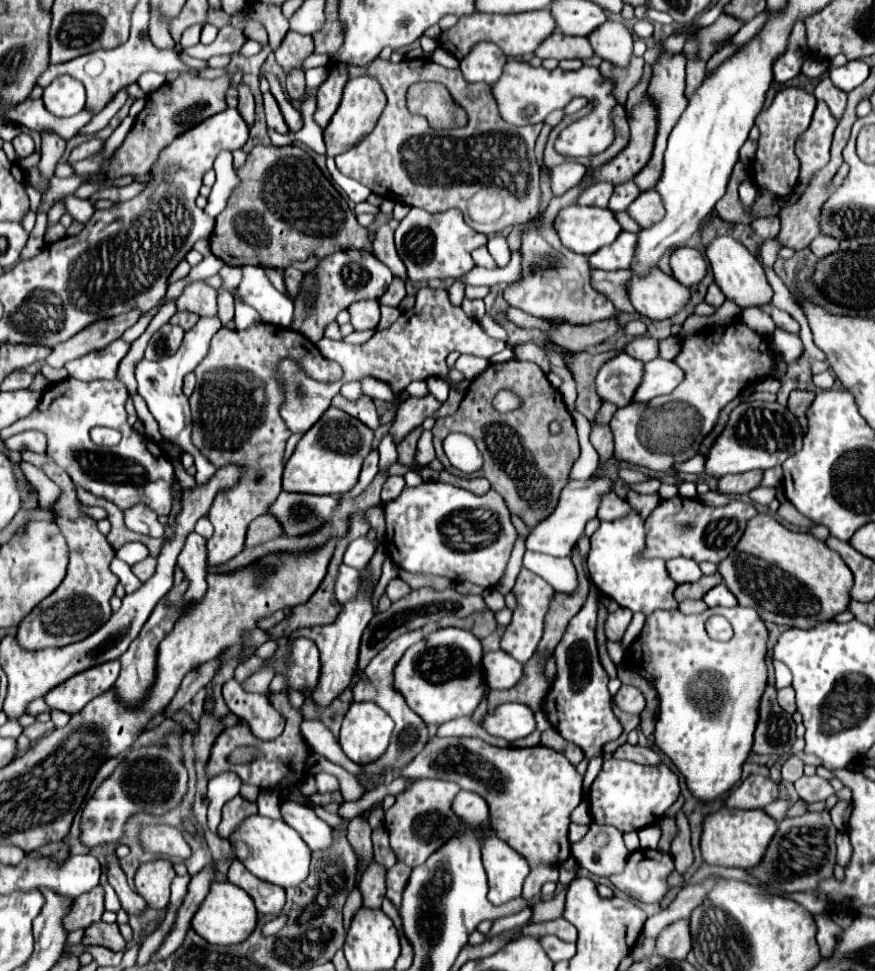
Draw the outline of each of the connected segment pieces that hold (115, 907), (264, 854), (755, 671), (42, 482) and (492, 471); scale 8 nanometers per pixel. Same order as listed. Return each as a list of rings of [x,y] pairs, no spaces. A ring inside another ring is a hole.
[[[103,883],[103,889],[105,889],[105,909],[117,913],[119,911],[119,899],[117,899],[113,887],[109,883]]]
[[[251,815],[237,827],[237,831],[231,835],[229,841],[235,847],[237,859],[245,867],[249,867],[249,871],[255,877],[263,881],[269,881],[273,885],[287,889],[287,887],[297,887],[309,875],[311,849],[305,845],[301,835],[283,821],[273,821],[261,815]]]
[[[715,607],[699,615],[683,615],[675,611],[655,611],[647,617],[641,635],[625,653],[625,663],[631,671],[637,671],[657,687],[659,695],[659,719],[655,725],[655,745],[669,755],[681,775],[687,779],[687,787],[699,803],[711,803],[723,797],[739,779],[741,767],[753,745],[753,731],[759,717],[759,699],[767,683],[767,629],[757,611],[749,607]],[[711,615],[723,615],[733,625],[733,639],[727,643],[713,641],[705,631],[705,621]]]
[[[21,463],[21,467],[23,467],[25,475],[31,479],[31,483],[37,487],[37,491],[41,495],[39,497],[39,507],[41,509],[51,509],[51,501],[59,499],[59,495],[61,495],[59,487],[43,471],[39,471],[37,467],[33,467],[29,463]]]
[[[507,361],[489,365],[471,381],[457,413],[437,419],[433,427],[437,459],[449,473],[463,475],[447,461],[443,453],[443,439],[455,431],[473,437],[483,455],[483,467],[475,475],[489,479],[491,487],[505,499],[509,511],[519,515],[527,527],[537,525],[537,521],[545,519],[549,511],[555,509],[559,493],[567,485],[567,475],[579,457],[579,443],[575,421],[567,411],[561,393],[551,387],[545,373],[535,363]],[[501,389],[513,391],[521,399],[521,405],[513,411],[499,413],[491,401]],[[553,419],[561,423],[559,435],[549,433],[549,423]]]

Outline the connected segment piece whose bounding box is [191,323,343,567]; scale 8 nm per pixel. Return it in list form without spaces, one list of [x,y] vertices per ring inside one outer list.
[[[257,323],[247,331],[231,331],[227,327],[221,327],[215,337],[211,339],[211,349],[207,357],[195,367],[197,375],[197,385],[191,395],[191,413],[193,413],[193,443],[205,453],[211,461],[217,461],[217,465],[225,465],[229,461],[235,461],[245,467],[245,477],[241,479],[239,485],[233,489],[227,489],[219,493],[211,505],[209,511],[209,521],[215,527],[213,537],[207,541],[207,565],[217,567],[233,559],[243,551],[243,541],[245,541],[245,531],[247,525],[263,515],[269,505],[277,499],[281,491],[281,473],[283,473],[283,453],[285,453],[285,443],[291,437],[289,427],[279,415],[279,405],[283,401],[283,395],[273,379],[273,369],[275,363],[281,357],[293,357],[301,363],[301,367],[317,381],[337,381],[341,379],[343,371],[337,363],[325,359],[319,349],[309,343],[301,333],[297,331],[285,331],[281,327],[269,325],[269,323]]]

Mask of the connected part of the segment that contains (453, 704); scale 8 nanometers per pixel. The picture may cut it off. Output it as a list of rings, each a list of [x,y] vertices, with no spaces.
[[[457,627],[439,629],[405,651],[397,663],[393,685],[427,725],[443,725],[451,719],[473,715],[483,701],[485,677],[481,659],[483,647],[473,633]]]

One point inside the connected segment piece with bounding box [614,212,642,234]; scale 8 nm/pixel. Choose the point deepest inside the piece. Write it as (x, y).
(625, 221)

